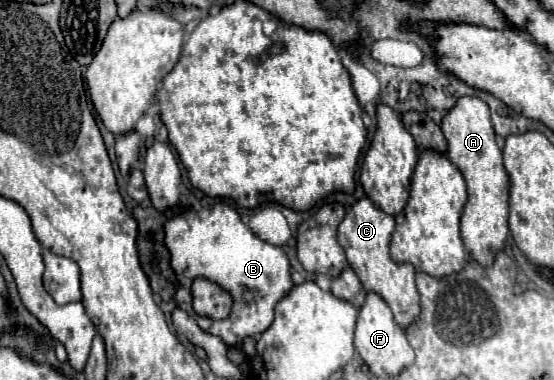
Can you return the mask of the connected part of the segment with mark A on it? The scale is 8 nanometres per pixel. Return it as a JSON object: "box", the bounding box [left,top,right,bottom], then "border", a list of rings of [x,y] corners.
{"box":[441,96,509,264],"border":[[[461,96],[445,114],[441,130],[447,138],[447,158],[461,170],[467,182],[467,204],[461,214],[461,238],[479,264],[491,264],[495,252],[503,250],[509,234],[509,178],[503,168],[503,152],[495,142],[489,106],[477,96]]]}

